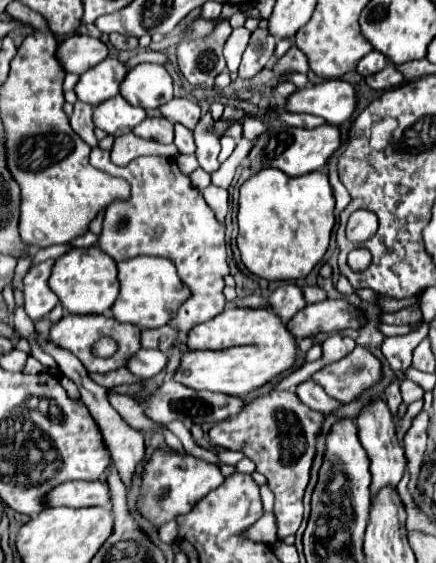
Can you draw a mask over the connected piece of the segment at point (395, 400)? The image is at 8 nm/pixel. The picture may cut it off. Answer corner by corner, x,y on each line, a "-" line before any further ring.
394,381
388,389
386,389
386,403
388,403
388,409
392,411
394,419
398,417
398,407
402,403
402,397
400,397
400,389
398,389
398,383
400,381

